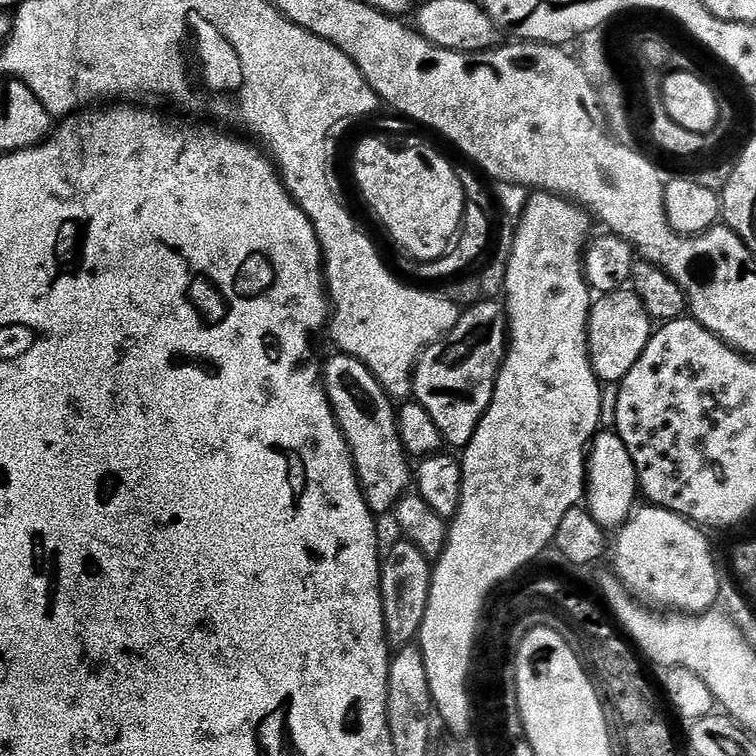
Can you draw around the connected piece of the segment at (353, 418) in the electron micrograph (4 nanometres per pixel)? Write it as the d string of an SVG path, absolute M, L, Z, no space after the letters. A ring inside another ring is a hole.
M335 354L322 364L322 379L324 389L328 395L330 406L336 415L338 426L344 432L346 442L352 451L352 457L356 463L356 473L360 476L360 487L364 490L364 497L374 514L380 512L391 513L401 498L409 495L414 484L414 464L408 452L402 446L402 438L398 434L398 422L396 421L397 405L391 396L385 392L383 386L370 374L370 370L358 358Z

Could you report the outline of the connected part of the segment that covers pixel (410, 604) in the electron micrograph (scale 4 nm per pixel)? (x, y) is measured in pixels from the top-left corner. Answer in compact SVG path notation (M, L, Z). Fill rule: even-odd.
M403 538L392 549L387 549L380 565L380 593L384 607L384 629L389 649L404 648L419 637L422 618L430 598L433 565L410 541Z

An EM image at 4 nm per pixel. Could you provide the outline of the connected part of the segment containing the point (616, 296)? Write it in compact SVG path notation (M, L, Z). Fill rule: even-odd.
M631 290L605 292L597 295L592 301L592 313L588 319L588 357L592 359L594 374L600 379L601 385L617 384L634 370L634 362L642 358L646 346L650 342L654 331L654 321L646 314L642 302Z

